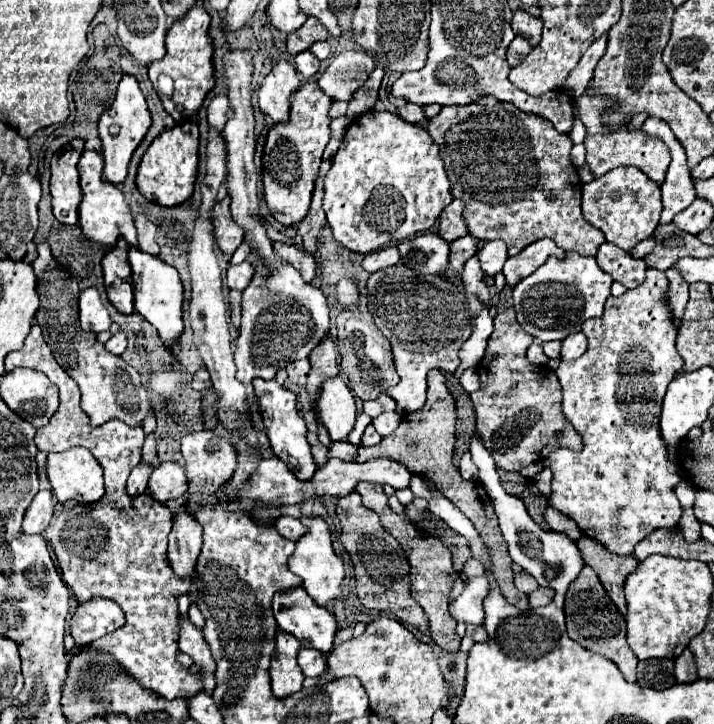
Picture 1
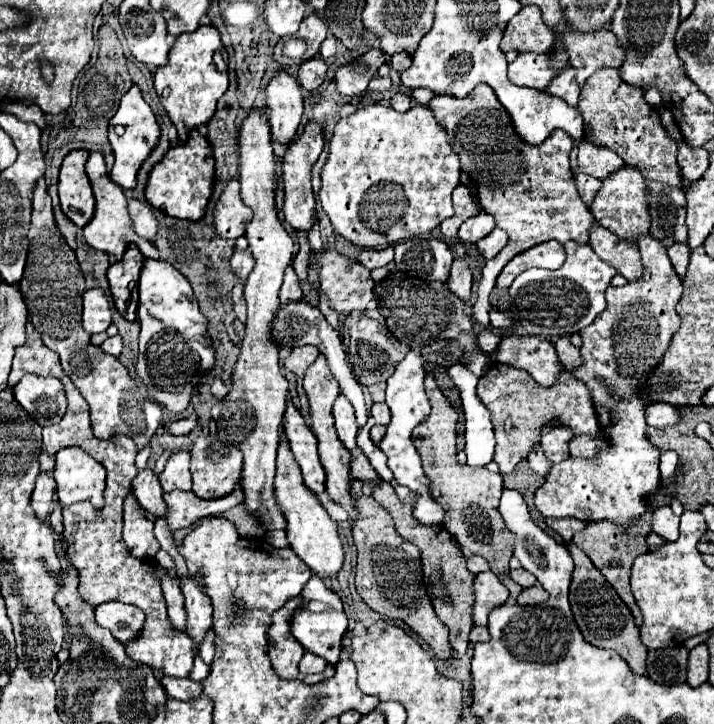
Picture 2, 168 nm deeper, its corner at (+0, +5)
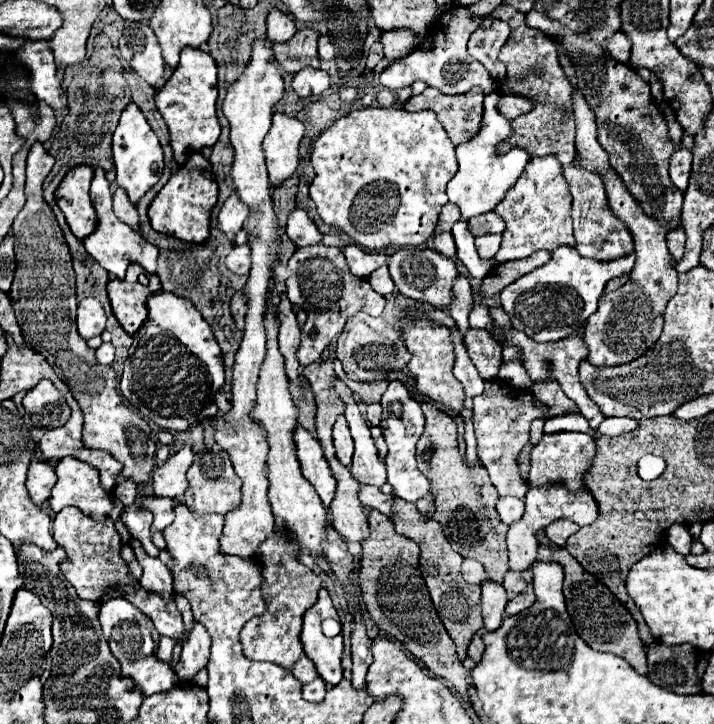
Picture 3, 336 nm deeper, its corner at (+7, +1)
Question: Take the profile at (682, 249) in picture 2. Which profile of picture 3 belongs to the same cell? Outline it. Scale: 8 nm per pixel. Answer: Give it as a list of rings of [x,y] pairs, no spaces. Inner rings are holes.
[[[676,228],[676,230],[670,230],[668,236],[668,250],[672,254],[674,260],[680,260],[682,254],[684,254],[684,242],[686,242],[686,232],[682,228]]]

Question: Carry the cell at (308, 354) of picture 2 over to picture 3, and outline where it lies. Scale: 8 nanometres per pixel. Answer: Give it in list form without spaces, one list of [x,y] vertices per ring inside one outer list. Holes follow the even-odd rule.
[[[324,244],[298,248],[290,258],[288,268],[292,270],[292,276],[286,280],[286,296],[294,306],[302,306],[302,310],[308,314],[302,328],[302,344],[298,348],[298,362],[302,366],[308,366],[320,358],[332,338],[344,330],[346,318],[360,310],[368,312],[370,316],[380,316],[386,306],[386,298],[374,292],[366,278],[352,276],[340,248]]]

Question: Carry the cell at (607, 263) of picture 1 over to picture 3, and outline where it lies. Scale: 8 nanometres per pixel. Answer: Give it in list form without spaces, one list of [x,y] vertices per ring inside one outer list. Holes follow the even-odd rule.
[[[564,166],[562,174],[570,186],[572,194],[572,220],[574,220],[574,238],[576,238],[576,250],[580,256],[594,258],[594,260],[616,260],[620,256],[626,256],[634,250],[634,240],[630,230],[624,226],[624,222],[614,216],[612,208],[608,206],[608,198],[604,192],[604,182],[594,172],[584,172],[584,168],[576,166]]]

